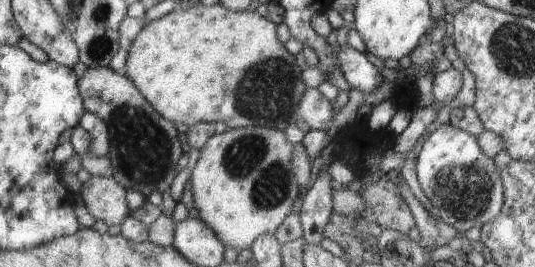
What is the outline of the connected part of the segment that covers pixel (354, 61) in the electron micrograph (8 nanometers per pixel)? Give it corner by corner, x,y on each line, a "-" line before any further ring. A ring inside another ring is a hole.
347,43
336,49
338,66
353,89
363,92
375,91
381,81
390,77
389,73
380,72
367,60
367,53
357,52

